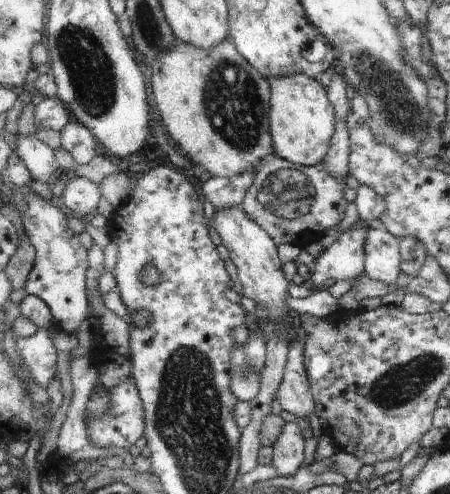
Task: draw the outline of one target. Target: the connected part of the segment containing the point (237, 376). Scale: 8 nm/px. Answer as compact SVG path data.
M249 328L248 343L235 350L232 390L239 401L251 403L260 392L261 374L265 364L266 344Z

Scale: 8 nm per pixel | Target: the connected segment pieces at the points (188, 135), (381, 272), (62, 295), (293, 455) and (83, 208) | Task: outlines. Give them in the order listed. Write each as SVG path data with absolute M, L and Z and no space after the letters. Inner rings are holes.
M231 41L223 42L222 45L210 50L204 50L186 43L178 42L166 54L161 54L160 58L151 65L152 77L151 85L155 98L156 109L159 111L162 122L172 139L181 148L183 154L193 165L200 170L207 170L212 177L233 177L245 172L258 172L259 167L273 155L276 151L274 140L270 132L270 111L272 100L272 87L269 80L265 79L243 56L239 53L235 44Z
M385 228L368 233L366 241L366 275L386 284L397 282L401 274L400 239Z
M13 154L6 173L6 182L13 183L13 187L24 206L24 231L28 235L30 244L36 249L36 262L29 276L26 292L28 295L40 297L50 307L55 318L55 325L64 333L76 335L81 324L89 315L90 299L88 298L89 251L71 228L63 212L47 202L33 190L33 174L25 167L19 156Z
M285 422L283 433L272 448L271 465L280 475L295 475L304 466L305 438L296 422Z
M76 177L67 182L62 194L64 204L73 212L89 214L99 206L102 191L99 184L92 182L86 177Z

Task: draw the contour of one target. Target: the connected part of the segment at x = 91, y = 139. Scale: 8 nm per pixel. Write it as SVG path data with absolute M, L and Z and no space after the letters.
M73 120L61 133L62 145L73 159L81 165L91 163L100 153L97 153L98 140L85 127Z

